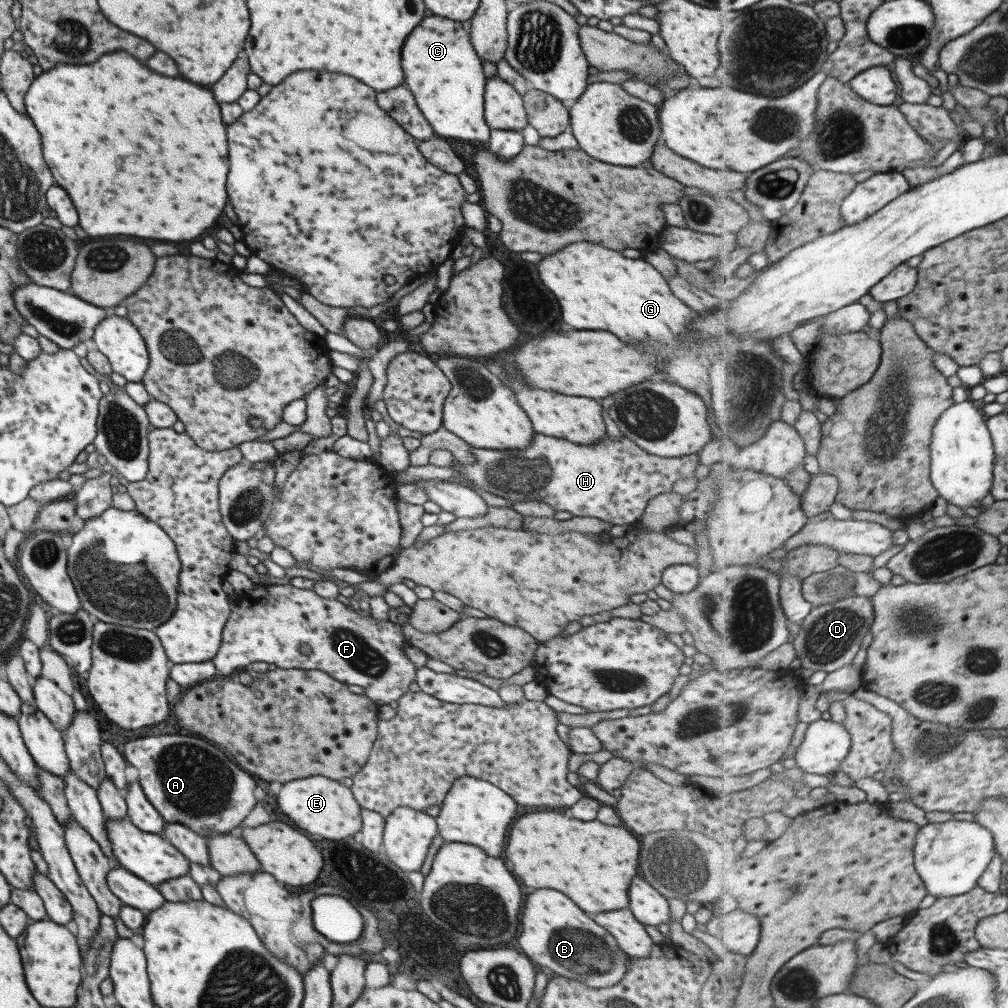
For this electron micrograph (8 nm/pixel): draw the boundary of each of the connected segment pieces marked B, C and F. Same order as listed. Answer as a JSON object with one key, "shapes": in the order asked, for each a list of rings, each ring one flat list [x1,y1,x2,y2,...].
{"shapes":[[[551,888,533,890,521,908,519,916,519,936,517,946,521,952,535,965,546,966,552,976,565,977,585,982,591,988,607,988,617,984,625,972,624,962,628,956,616,945,615,939,589,916,585,916,567,896,555,892]],[[429,16,423,18,411,34,405,38,401,46,401,70,403,70,403,84,407,84,407,90,411,92,417,109,421,111,423,118,429,123,434,134,447,136,467,142,479,142,485,144,488,141,491,129,485,124,483,114,484,82,482,65,475,54,469,33,461,27,460,21]],[[260,585,237,596,237,600,230,605,219,649,210,661,224,677,235,677,237,672,248,668,251,662,273,663,282,669,317,669,339,682,361,686,363,695,381,706,399,700,415,678,416,668,403,652,403,645,407,643,405,639,401,626,388,619,374,619,369,614,363,616,355,605,348,607,336,598,324,599,312,590,290,585]]]}

